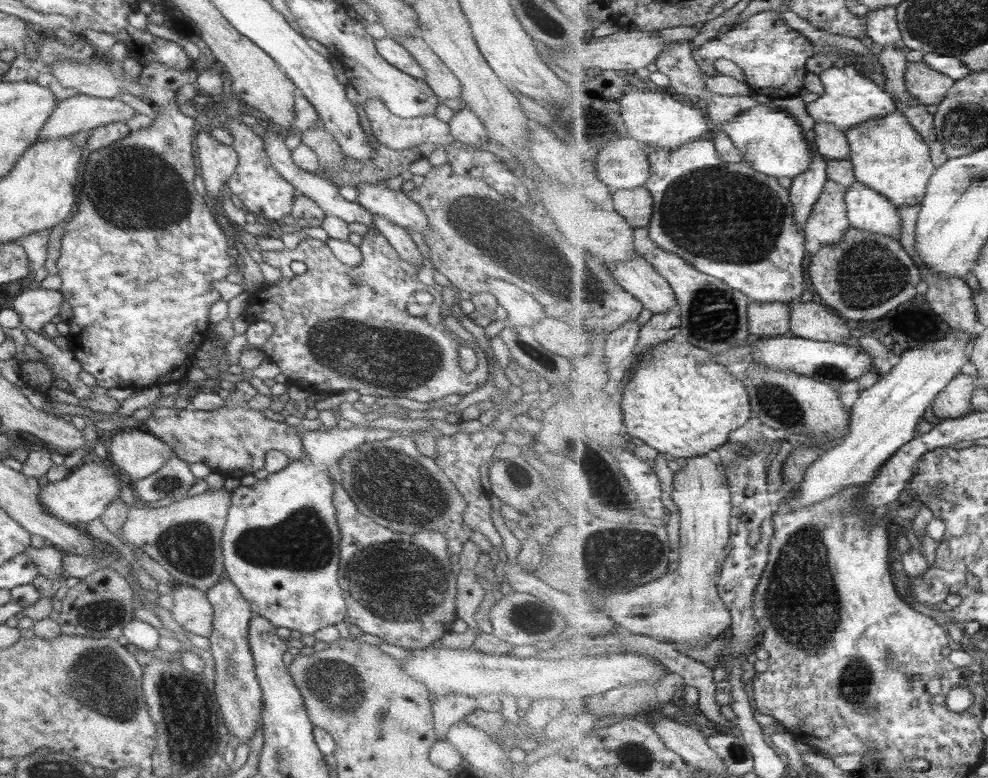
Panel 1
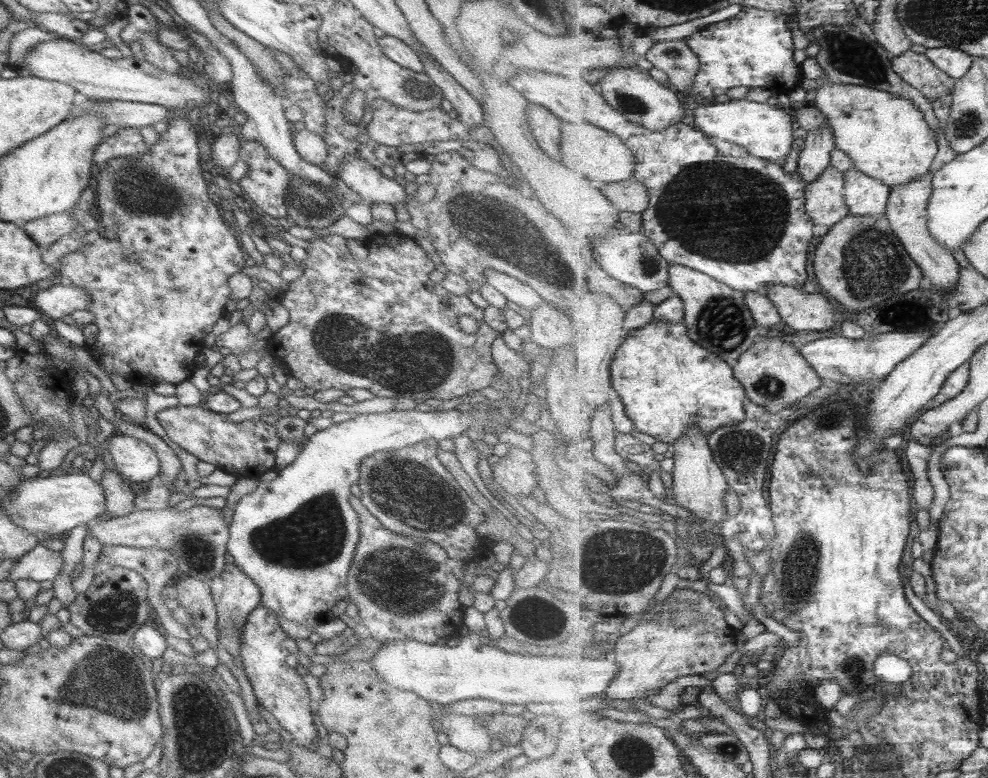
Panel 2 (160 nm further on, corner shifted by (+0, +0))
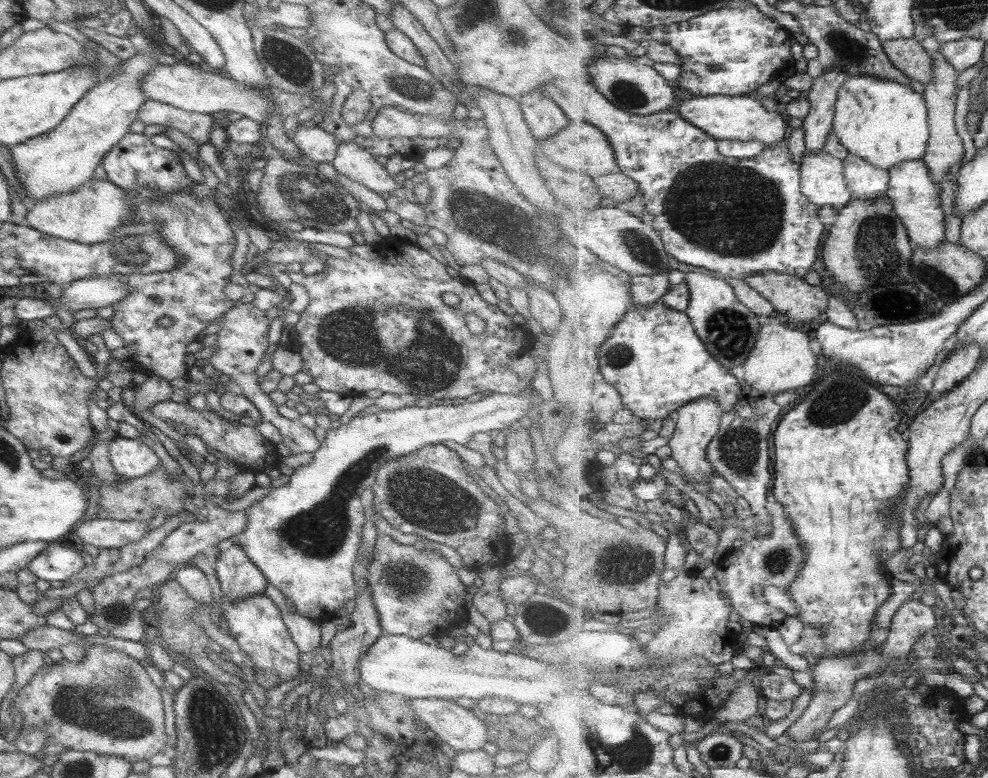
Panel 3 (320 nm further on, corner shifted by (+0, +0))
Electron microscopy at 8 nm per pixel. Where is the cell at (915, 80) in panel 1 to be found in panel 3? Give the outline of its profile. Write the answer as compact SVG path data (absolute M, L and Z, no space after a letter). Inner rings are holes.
M898 38L882 41L888 57L909 78L927 86L934 81L934 58L913 38Z

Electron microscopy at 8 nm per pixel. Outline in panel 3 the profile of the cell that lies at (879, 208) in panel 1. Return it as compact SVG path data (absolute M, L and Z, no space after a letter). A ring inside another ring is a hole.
M849 153L844 162L844 177L855 199L885 197L890 189L890 172L871 164L866 158Z

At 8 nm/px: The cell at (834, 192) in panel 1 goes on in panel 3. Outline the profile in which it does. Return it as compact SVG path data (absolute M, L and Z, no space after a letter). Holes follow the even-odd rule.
M806 149L802 158L802 191L811 202L821 206L831 206L841 210L854 199L850 186L844 177L844 162L842 158L834 157L825 150L813 152Z

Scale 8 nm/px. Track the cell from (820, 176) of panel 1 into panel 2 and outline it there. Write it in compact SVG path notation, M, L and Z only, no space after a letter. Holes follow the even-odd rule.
M829 125L807 132L797 163L797 170L807 187L832 164L831 151L837 147L834 130Z

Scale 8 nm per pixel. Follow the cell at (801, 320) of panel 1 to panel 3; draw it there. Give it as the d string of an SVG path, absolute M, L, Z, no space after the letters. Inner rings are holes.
M763 271L762 273L748 276L746 281L759 294L765 296L773 304L773 307L777 310L777 314L785 319L791 318L803 326L808 326L809 324L818 325L823 315L827 314L829 298L831 297L829 297L829 294L823 288L813 286L805 278L777 271Z

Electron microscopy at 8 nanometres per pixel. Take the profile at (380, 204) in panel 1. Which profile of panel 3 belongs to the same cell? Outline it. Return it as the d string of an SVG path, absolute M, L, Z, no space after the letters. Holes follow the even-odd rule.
M354 142L337 143L331 164L335 172L366 186L378 195L382 192L398 193L394 177L375 161L372 154Z

